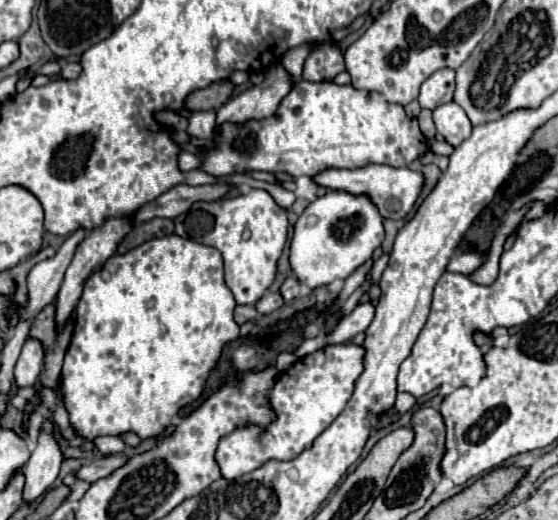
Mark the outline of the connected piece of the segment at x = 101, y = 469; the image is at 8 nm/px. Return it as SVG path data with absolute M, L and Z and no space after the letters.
M116 454L116 456L108 456L108 458L98 458L96 462L88 464L88 466L82 466L78 470L78 478L86 480L86 482L96 482L100 478L106 478L108 474L112 474L112 470L118 470L120 466L124 466L128 458L122 456L122 454Z

